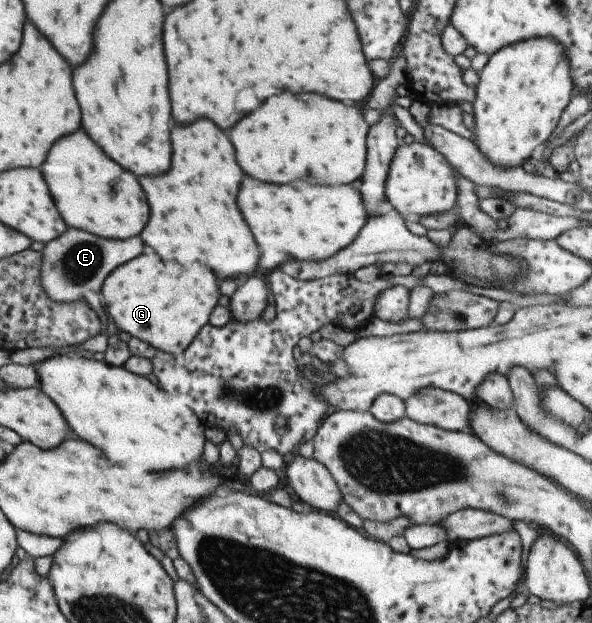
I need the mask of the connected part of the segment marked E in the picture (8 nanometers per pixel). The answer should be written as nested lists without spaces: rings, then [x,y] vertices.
[[[67,228],[60,236],[47,242],[41,252],[41,273],[40,279],[42,288],[46,294],[56,303],[67,303],[70,301],[86,301],[96,312],[97,315],[103,315],[101,311],[100,289],[104,279],[117,267],[126,261],[132,260],[142,252],[142,242],[140,238],[126,238],[126,240],[103,239],[102,237],[84,232],[80,229]]]

